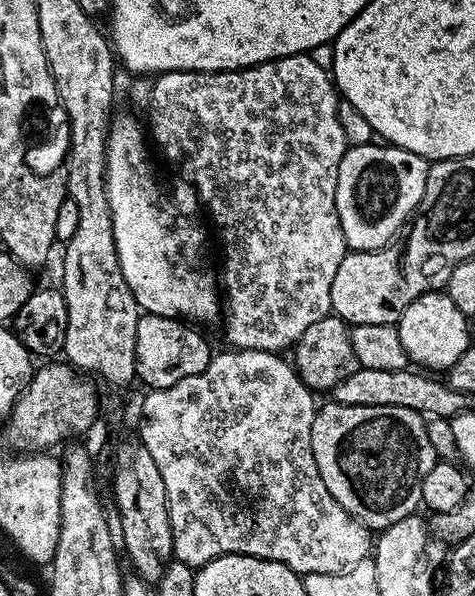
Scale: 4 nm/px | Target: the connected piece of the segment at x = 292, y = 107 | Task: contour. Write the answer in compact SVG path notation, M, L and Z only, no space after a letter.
M310 53L270 59L267 63L257 63L255 67L246 67L243 71L164 71L154 79L148 108L148 131L153 146L162 150L168 162L182 167L181 178L193 187L205 214L207 211L211 221L218 226L218 239L222 242L220 287L224 292L226 339L231 348L240 351L285 352L285 347L286 350L293 348L298 339L304 337L304 329L309 329L313 323L331 314L332 281L348 250L344 233L340 229L340 217L336 213L336 177L340 173L340 161L348 146L344 129L338 120L339 102L340 96L331 72L320 69Z

